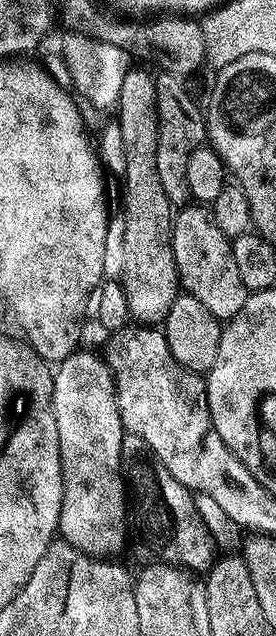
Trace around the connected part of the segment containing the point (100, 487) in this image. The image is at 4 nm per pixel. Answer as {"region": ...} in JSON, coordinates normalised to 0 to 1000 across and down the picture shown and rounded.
{"region":[[[275,550],[236,564],[210,568],[207,577],[196,580],[192,590],[199,605],[192,607],[192,619],[185,621],[185,643],[199,653],[207,664],[207,676],[214,678],[214,719],[221,720],[221,733],[228,734],[228,794],[221,796],[221,808],[214,810],[210,841],[225,844],[243,855],[272,863],[275,868],[326,877],[402,877],[413,868],[431,868],[453,862],[453,819],[467,811],[467,799],[453,791],[453,748],[438,741],[438,719],[446,715],[446,689],[453,675],[438,657],[431,656],[431,624],[417,621],[417,597],[402,590],[399,579],[370,564],[359,566],[330,553],[301,553],[304,550]]]}

